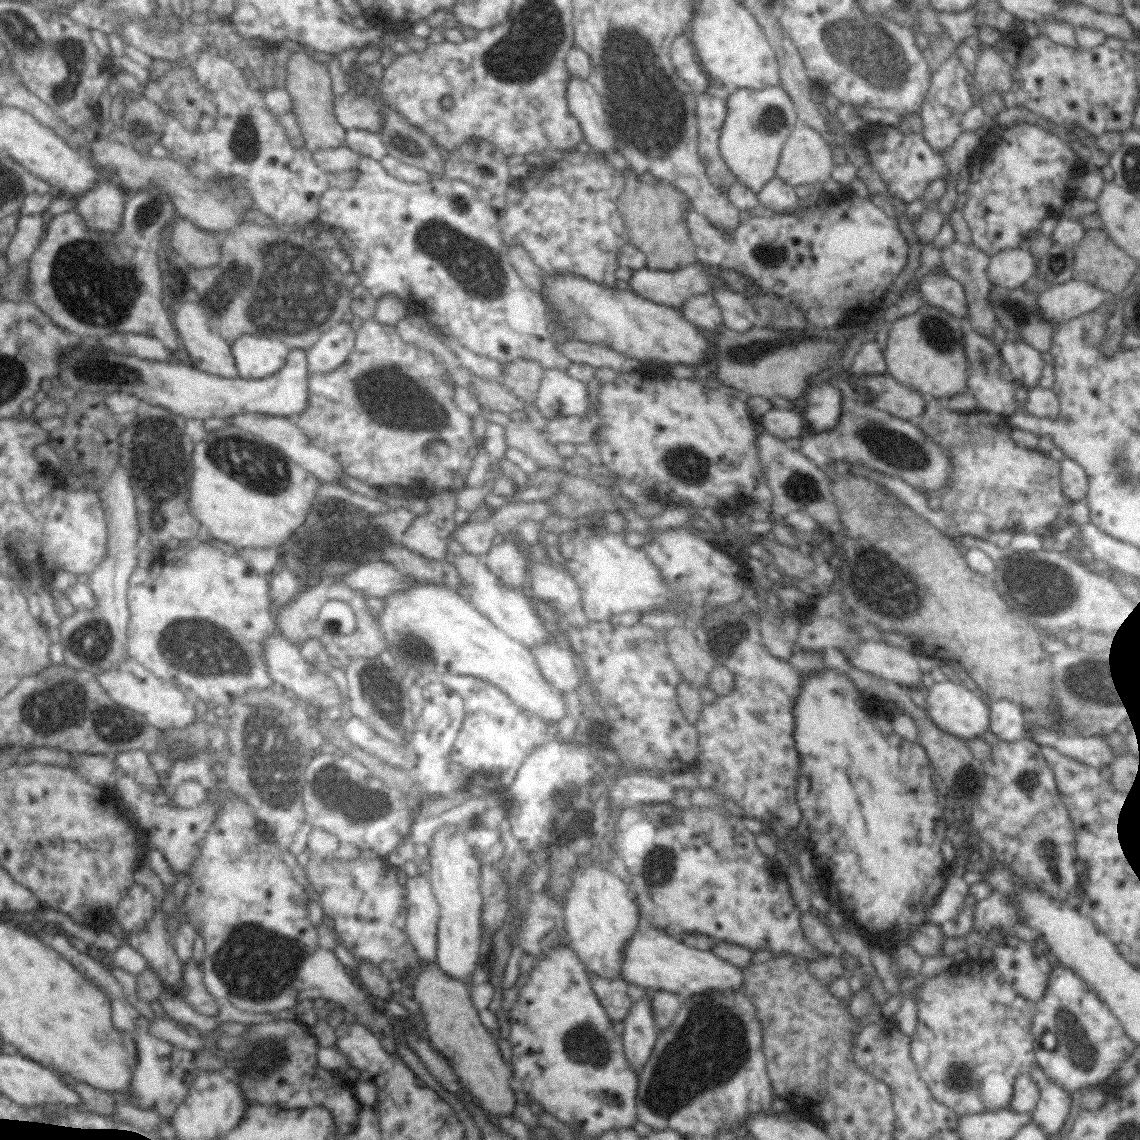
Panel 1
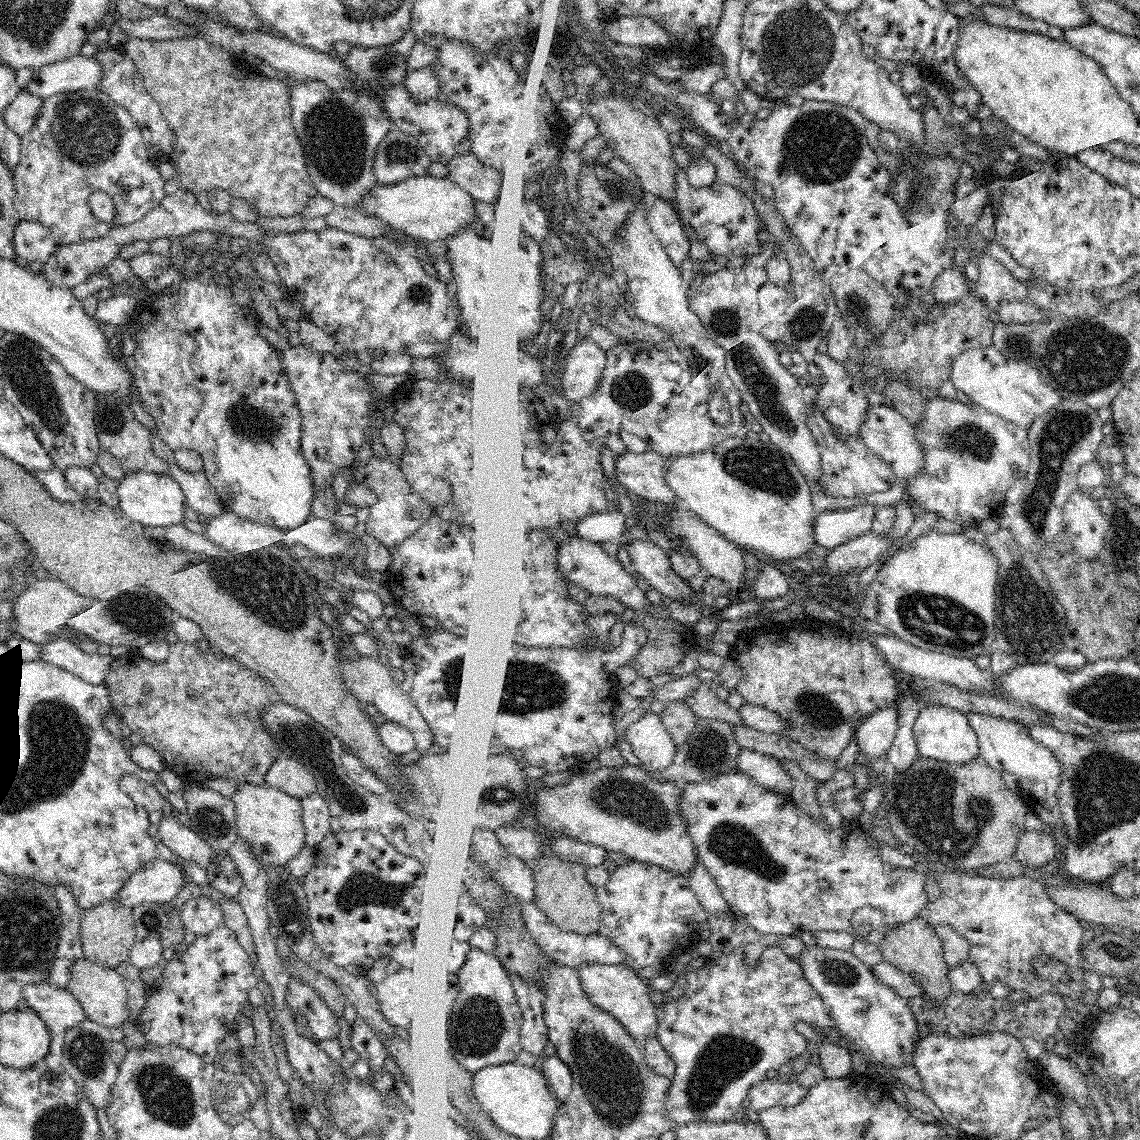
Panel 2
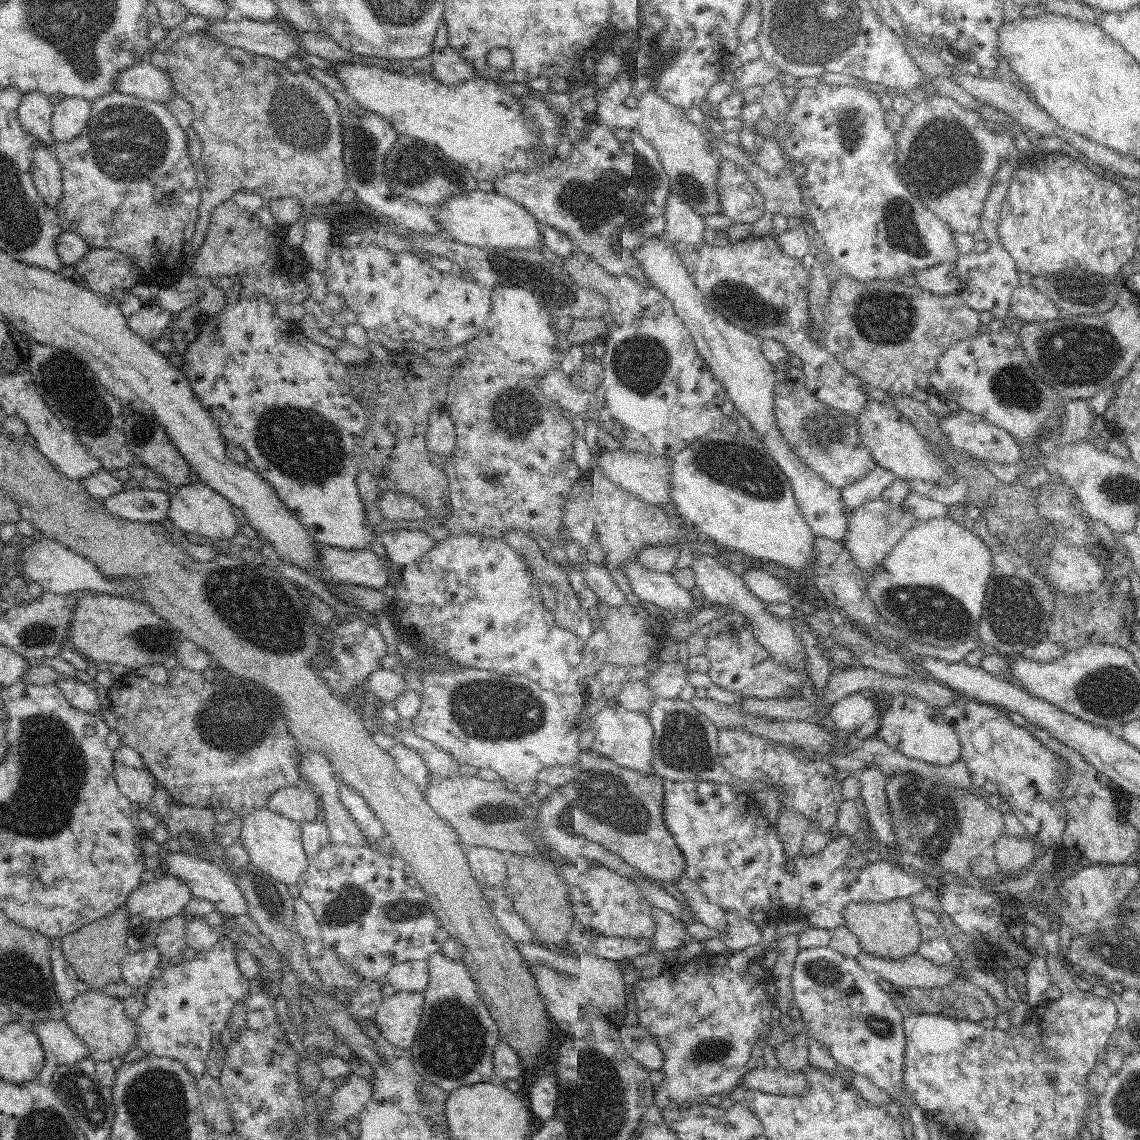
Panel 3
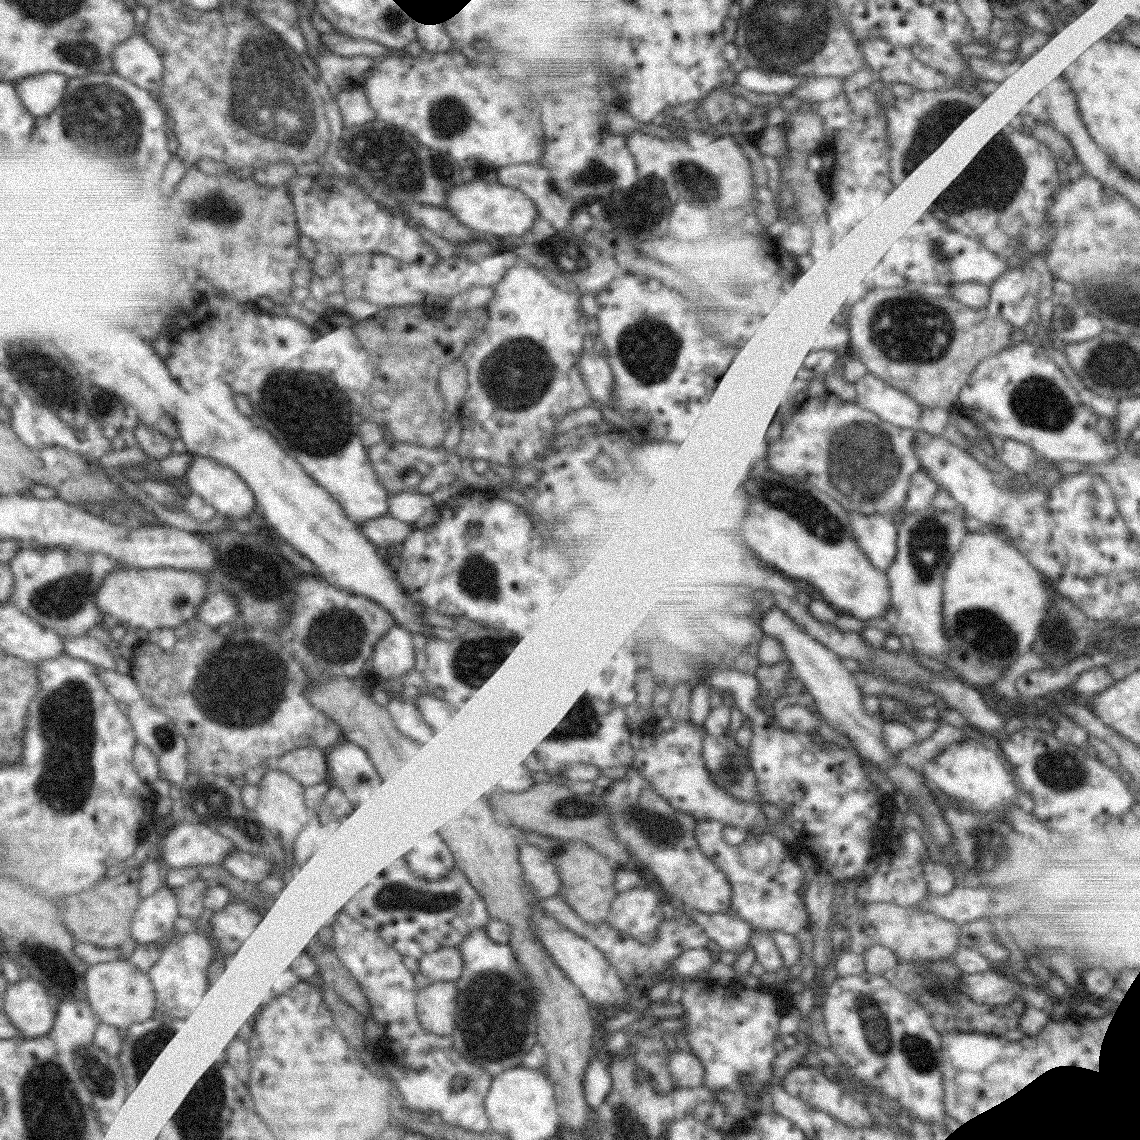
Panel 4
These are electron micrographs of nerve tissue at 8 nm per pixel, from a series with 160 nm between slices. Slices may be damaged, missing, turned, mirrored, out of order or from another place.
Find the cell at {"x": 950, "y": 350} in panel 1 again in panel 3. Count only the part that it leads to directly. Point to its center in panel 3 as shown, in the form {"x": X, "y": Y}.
{"x": 275, "y": 844}

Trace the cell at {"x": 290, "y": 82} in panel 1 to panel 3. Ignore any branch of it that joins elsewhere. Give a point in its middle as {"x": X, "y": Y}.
{"x": 889, "y": 931}

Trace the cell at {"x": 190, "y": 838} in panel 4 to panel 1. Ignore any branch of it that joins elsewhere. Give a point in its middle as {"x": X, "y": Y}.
{"x": 1057, "y": 303}

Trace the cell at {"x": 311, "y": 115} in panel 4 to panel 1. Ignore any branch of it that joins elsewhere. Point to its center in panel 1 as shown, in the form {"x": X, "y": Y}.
{"x": 808, "y": 1051}

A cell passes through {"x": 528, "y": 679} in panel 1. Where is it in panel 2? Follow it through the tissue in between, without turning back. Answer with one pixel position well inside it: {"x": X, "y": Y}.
{"x": 754, "y": 493}

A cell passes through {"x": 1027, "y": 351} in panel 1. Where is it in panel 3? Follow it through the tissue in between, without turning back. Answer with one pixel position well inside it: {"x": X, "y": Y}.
{"x": 207, "y": 882}

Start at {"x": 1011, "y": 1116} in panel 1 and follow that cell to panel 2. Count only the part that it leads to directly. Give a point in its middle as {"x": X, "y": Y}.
{"x": 78, "y": 73}

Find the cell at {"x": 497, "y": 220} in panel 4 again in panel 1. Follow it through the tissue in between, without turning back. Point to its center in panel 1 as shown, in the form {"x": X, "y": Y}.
{"x": 652, "y": 959}

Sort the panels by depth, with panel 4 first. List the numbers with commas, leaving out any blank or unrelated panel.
4, 3, 2, 1

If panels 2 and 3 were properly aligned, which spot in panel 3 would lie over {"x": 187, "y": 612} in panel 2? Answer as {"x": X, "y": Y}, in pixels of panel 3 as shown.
{"x": 180, "y": 637}

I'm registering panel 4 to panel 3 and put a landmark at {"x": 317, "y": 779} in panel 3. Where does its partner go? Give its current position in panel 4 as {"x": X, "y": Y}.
{"x": 313, "y": 738}

